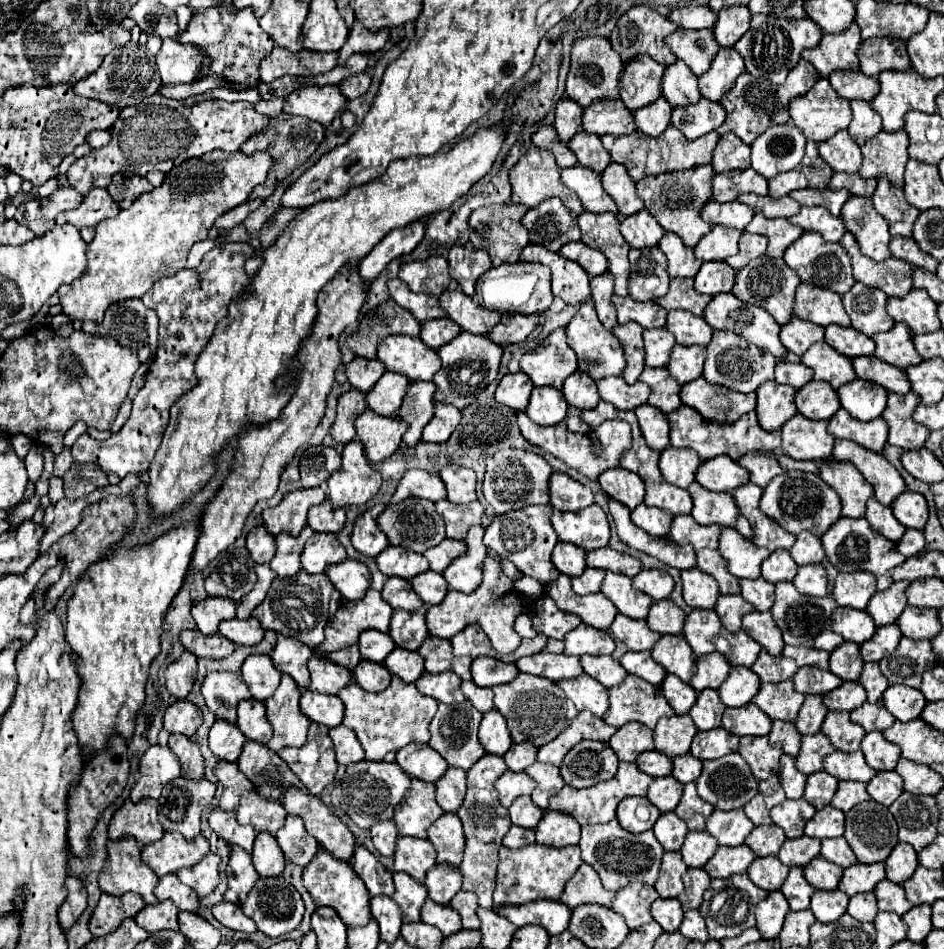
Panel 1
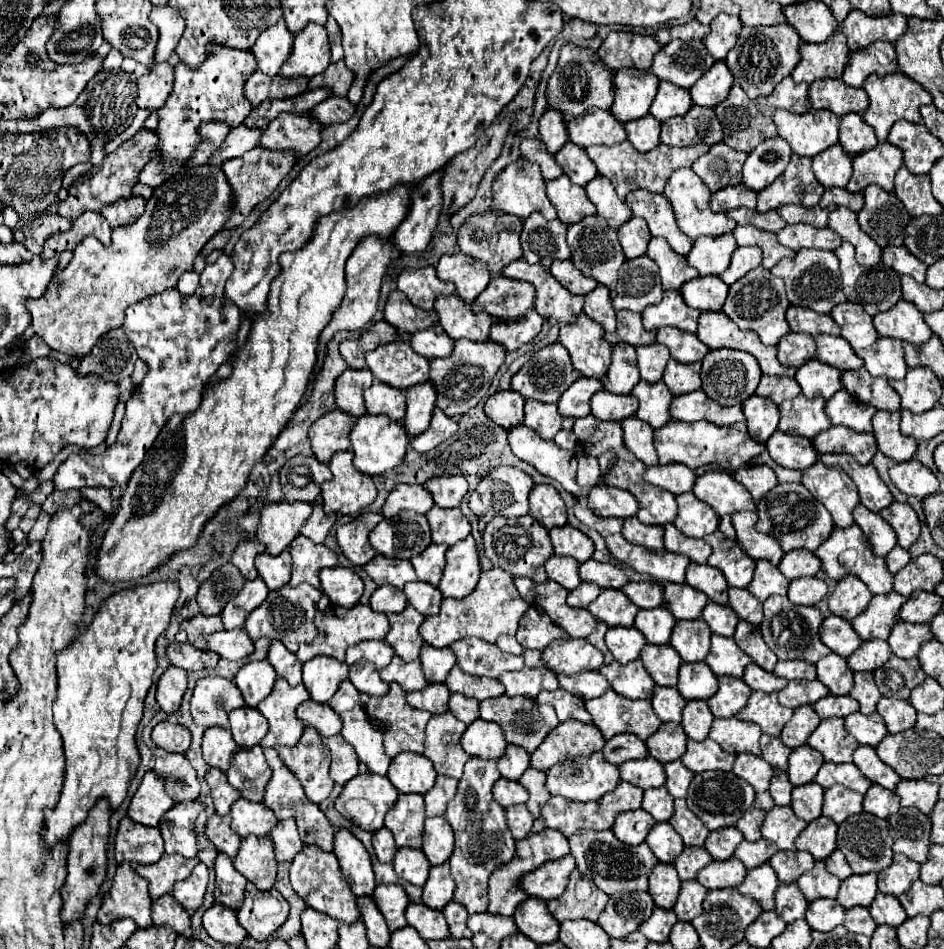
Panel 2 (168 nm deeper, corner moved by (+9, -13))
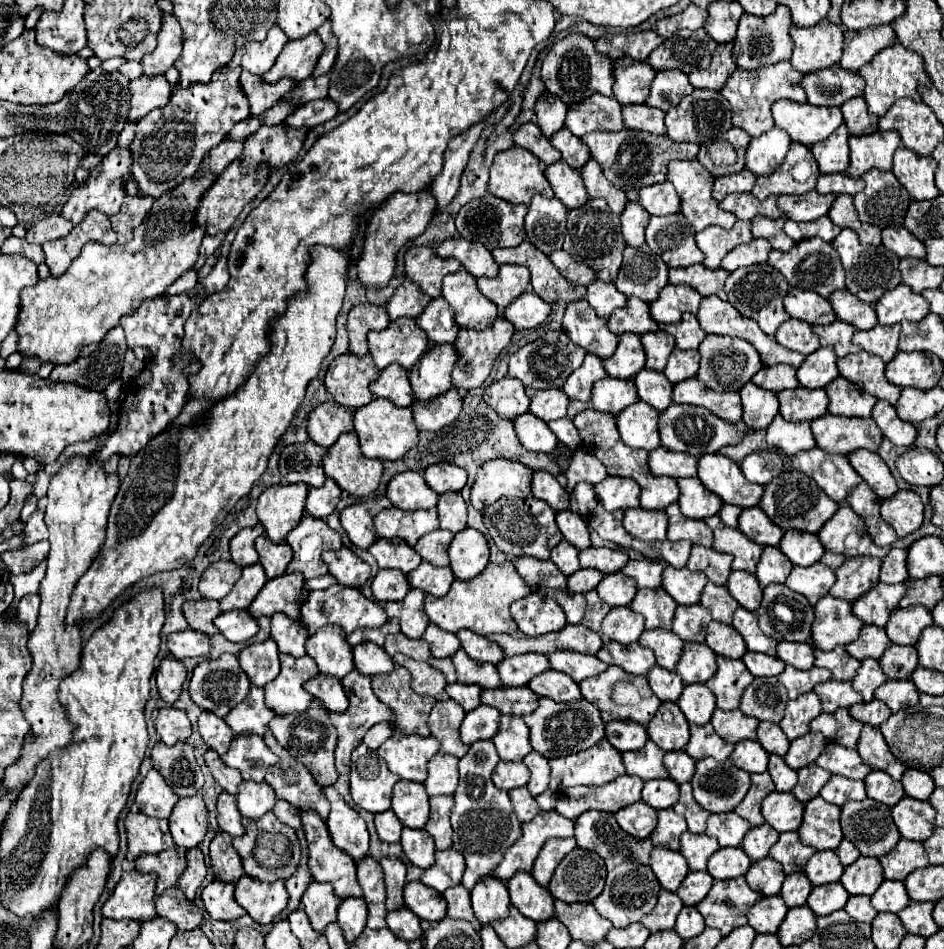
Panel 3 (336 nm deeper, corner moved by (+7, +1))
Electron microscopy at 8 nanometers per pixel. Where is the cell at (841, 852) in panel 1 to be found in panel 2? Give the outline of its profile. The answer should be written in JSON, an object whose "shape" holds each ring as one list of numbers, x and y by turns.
{"shape":[[835,850,835,852,825,860,825,866,827,866,827,872,831,872,833,876,837,876,839,880,845,880,845,878,849,878,849,876,853,874,853,870,849,868,845,856,843,856,839,850]]}

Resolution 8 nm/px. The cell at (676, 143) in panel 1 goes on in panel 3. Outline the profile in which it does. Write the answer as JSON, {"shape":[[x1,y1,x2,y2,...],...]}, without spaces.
{"shape":[[627,128,619,132,585,134,581,136,581,140,589,146,591,156,599,162,607,180,623,192,663,182,667,176,667,164,671,160,693,160,697,158,697,152,699,152,699,144,689,144,689,142,677,144,667,136,655,136,649,132,627,130]]}

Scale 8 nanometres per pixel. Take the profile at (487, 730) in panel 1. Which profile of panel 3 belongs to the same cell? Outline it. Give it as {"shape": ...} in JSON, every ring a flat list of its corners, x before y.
{"shape":[[477,706,475,710,465,714,465,720,461,724,461,740,463,744,471,746,477,740,487,740,493,738,497,728,499,728,499,710,491,706]]}

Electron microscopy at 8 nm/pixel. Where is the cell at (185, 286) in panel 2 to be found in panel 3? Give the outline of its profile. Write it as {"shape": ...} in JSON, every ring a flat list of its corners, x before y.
{"shape":[[187,270,175,284,171,284,171,288,167,288,167,294,163,294,163,296,189,292,191,288,195,288,195,284,197,284,197,272,195,270]]}

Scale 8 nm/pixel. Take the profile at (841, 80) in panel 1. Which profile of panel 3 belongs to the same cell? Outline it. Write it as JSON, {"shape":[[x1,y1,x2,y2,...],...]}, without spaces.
{"shape":[[839,64,803,76,803,90,807,94,807,102,813,106,841,106,855,96,863,96,863,88,865,88,863,78,857,72,843,70]]}

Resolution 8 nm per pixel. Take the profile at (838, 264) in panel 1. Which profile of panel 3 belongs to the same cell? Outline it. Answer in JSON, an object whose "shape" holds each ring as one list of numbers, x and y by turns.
{"shape":[[807,238,803,242,797,242,789,252,779,252,773,250,769,254,769,264,773,268,777,268,785,280,795,286,795,288,803,288,803,290,813,290,819,292,823,298,829,298,831,292,845,288,845,276,843,276,843,266,839,264,839,256,833,250,833,246,825,240,819,238]]}

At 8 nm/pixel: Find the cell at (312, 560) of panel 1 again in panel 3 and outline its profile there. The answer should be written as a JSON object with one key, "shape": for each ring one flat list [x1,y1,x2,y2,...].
{"shape":[[303,516,301,522,287,534,285,542,293,550,293,560,287,572,301,572,305,580,327,574,327,564,321,554,325,550,339,550,343,546,341,536,327,526,325,520]]}

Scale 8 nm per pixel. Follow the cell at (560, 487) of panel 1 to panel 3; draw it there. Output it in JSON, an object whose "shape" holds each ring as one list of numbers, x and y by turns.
{"shape":[[543,470,533,472,531,492,535,498,547,502,551,508,557,508,557,510,569,508,569,494,565,492,565,488,557,482,557,478,553,474,547,474]]}

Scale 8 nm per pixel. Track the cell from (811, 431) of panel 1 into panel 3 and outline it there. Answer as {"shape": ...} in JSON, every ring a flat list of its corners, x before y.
{"shape":[[777,414,767,428,767,446,791,456,793,452,815,448,815,440,809,422,787,422]]}

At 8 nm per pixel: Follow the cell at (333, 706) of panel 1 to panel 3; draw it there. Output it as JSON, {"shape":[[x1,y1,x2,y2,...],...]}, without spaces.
{"shape":[[317,674,313,680,307,680,303,688,317,700,323,702,323,706,329,712,345,712,349,706,349,700,345,696,345,690,341,686,341,680,327,674]]}

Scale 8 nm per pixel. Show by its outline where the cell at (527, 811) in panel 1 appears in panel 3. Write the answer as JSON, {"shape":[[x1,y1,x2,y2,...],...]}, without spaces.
{"shape":[[527,788,511,790,509,798,511,798,513,810,515,810,519,822,527,822,527,820,531,820,531,818,535,818,539,814,539,804,535,802,535,798,529,796]]}

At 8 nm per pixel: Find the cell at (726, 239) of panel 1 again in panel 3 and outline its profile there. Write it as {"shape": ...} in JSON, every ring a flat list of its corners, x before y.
{"shape":[[737,220,735,228,731,228,731,230,707,226,705,230,695,234,695,240,705,254,703,264,707,268,719,268,719,264,725,258,727,252,731,252,739,244,747,244,747,242,753,240,751,224,743,222,743,220]]}

